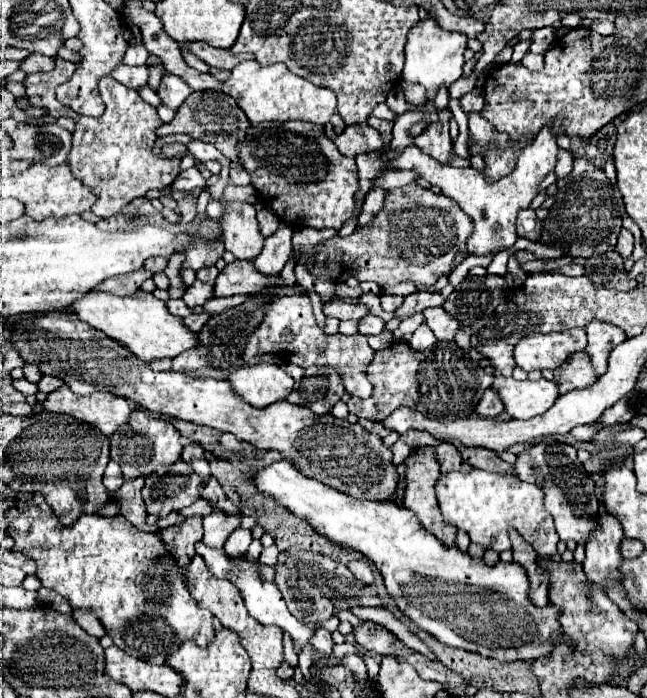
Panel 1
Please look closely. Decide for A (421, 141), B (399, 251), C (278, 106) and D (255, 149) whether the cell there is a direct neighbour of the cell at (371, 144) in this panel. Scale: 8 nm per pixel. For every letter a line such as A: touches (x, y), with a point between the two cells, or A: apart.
A: apart
B: apart
C: touches (342, 130)
D: touches (340, 151)

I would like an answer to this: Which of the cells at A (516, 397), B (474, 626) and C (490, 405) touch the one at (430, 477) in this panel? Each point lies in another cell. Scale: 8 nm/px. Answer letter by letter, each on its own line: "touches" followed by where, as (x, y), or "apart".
A: apart
B: touches (425, 528)
C: apart

